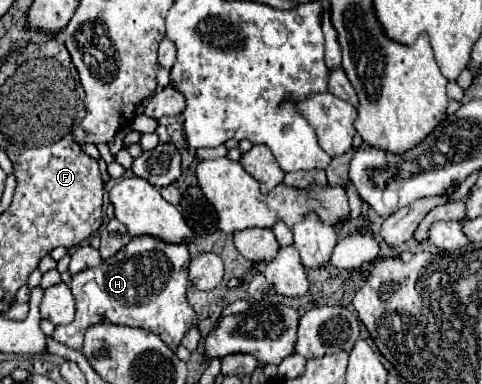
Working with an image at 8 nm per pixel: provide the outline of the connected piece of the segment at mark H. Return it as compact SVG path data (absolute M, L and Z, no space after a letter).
M154 236L132 238L118 254L106 258L98 268L82 270L72 276L70 290L76 298L76 318L70 324L56 326L52 338L68 348L82 350L84 332L102 322L136 326L154 332L172 350L178 348L184 334L198 324L198 316L186 300L190 252L184 242L170 244Z

